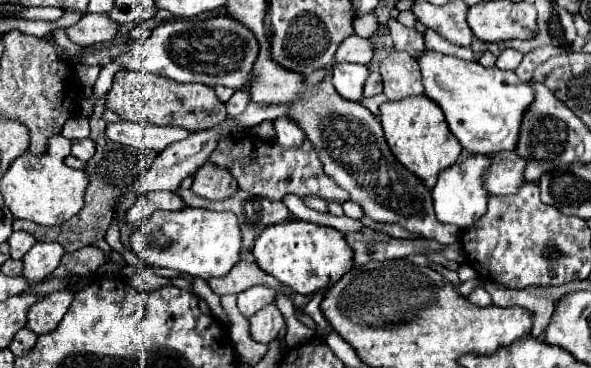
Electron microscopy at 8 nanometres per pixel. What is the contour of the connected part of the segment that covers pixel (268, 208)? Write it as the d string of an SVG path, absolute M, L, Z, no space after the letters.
M179 188L175 190L175 194L179 194L183 198L183 202L187 206L193 208L207 208L207 210L229 210L237 216L239 220L239 228L241 228L241 258L249 258L255 240L259 238L259 234L271 226L271 224L281 224L289 220L289 210L283 202L273 202L267 198L259 198L253 200L253 206L241 206L241 194L231 196L231 200L223 200L223 202L209 202L199 198L197 194L193 194L191 190Z

